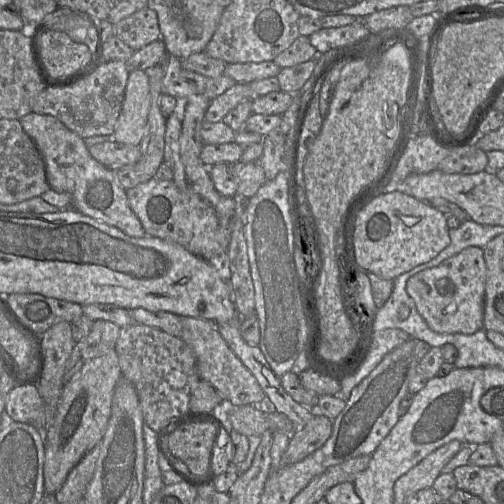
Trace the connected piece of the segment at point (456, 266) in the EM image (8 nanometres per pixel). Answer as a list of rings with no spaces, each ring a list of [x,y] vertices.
[[[472,246],[438,266],[410,277],[406,291],[430,329],[437,333],[470,335],[483,329],[486,274],[484,251],[480,247]]]

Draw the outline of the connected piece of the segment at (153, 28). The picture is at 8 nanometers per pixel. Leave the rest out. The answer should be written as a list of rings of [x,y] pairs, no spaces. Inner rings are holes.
[[[145,7],[114,25],[115,35],[137,51],[161,38],[155,10]]]

